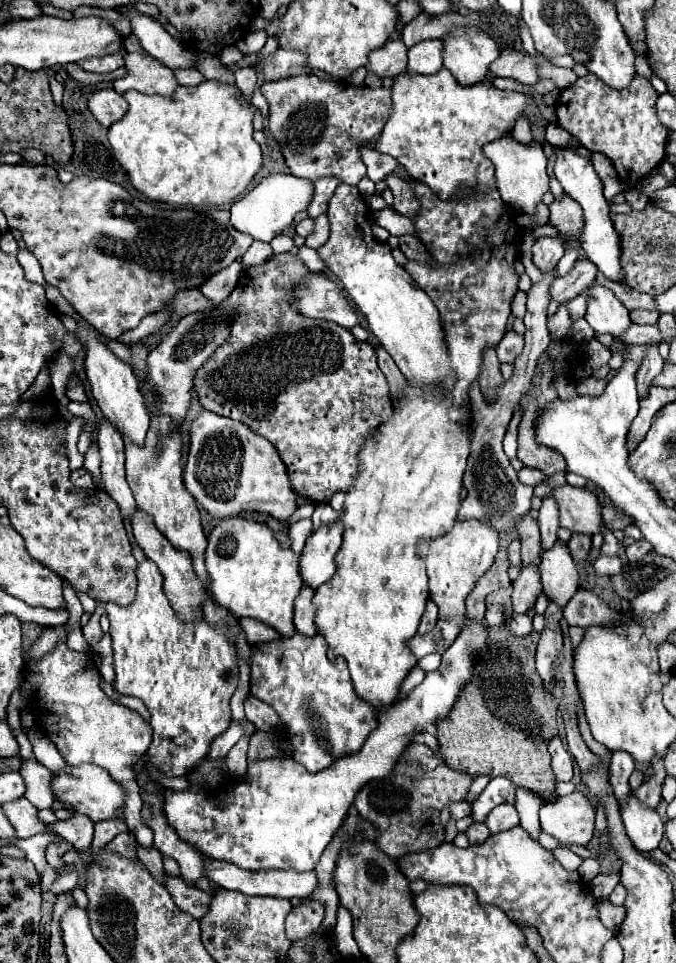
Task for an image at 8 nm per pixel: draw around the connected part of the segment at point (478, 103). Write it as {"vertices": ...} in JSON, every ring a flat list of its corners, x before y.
{"vertices":[[446,67,434,75,402,73,394,79,392,113,380,131,376,151,392,155,412,179,426,183,440,199,450,199,458,187,484,191,496,187,496,181,494,165,484,157,482,147,504,137,530,101,522,93,500,91,488,81,464,87]]}

